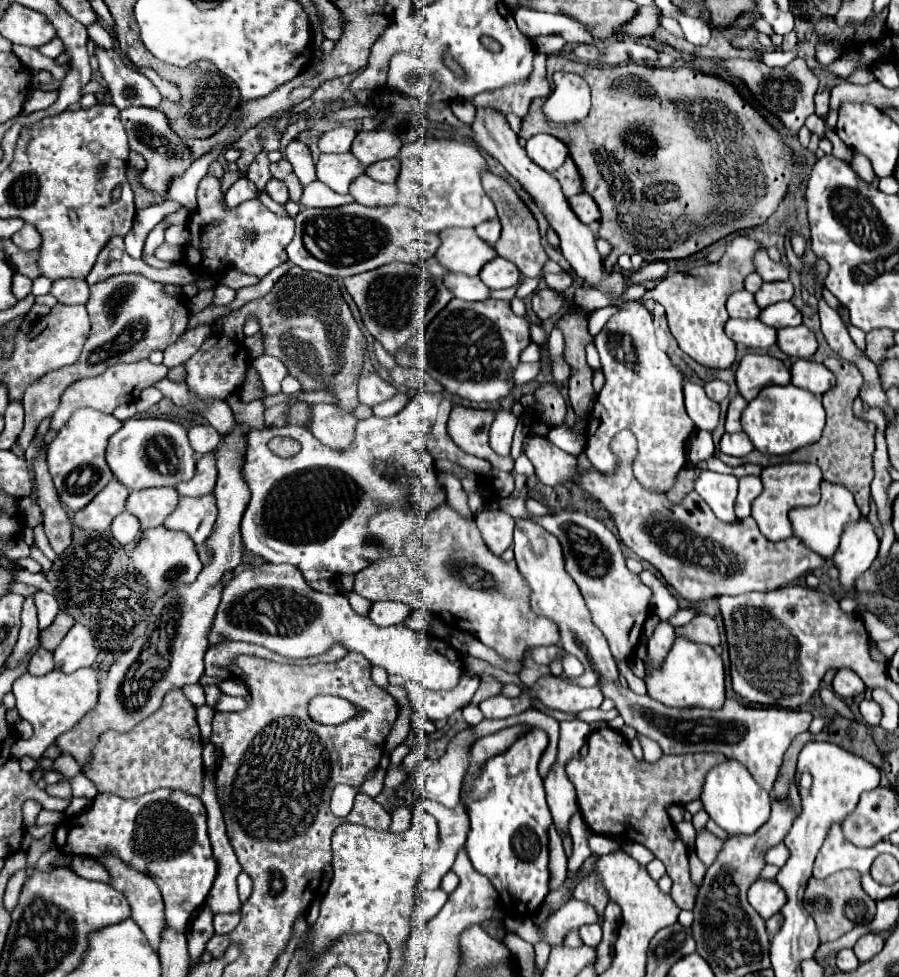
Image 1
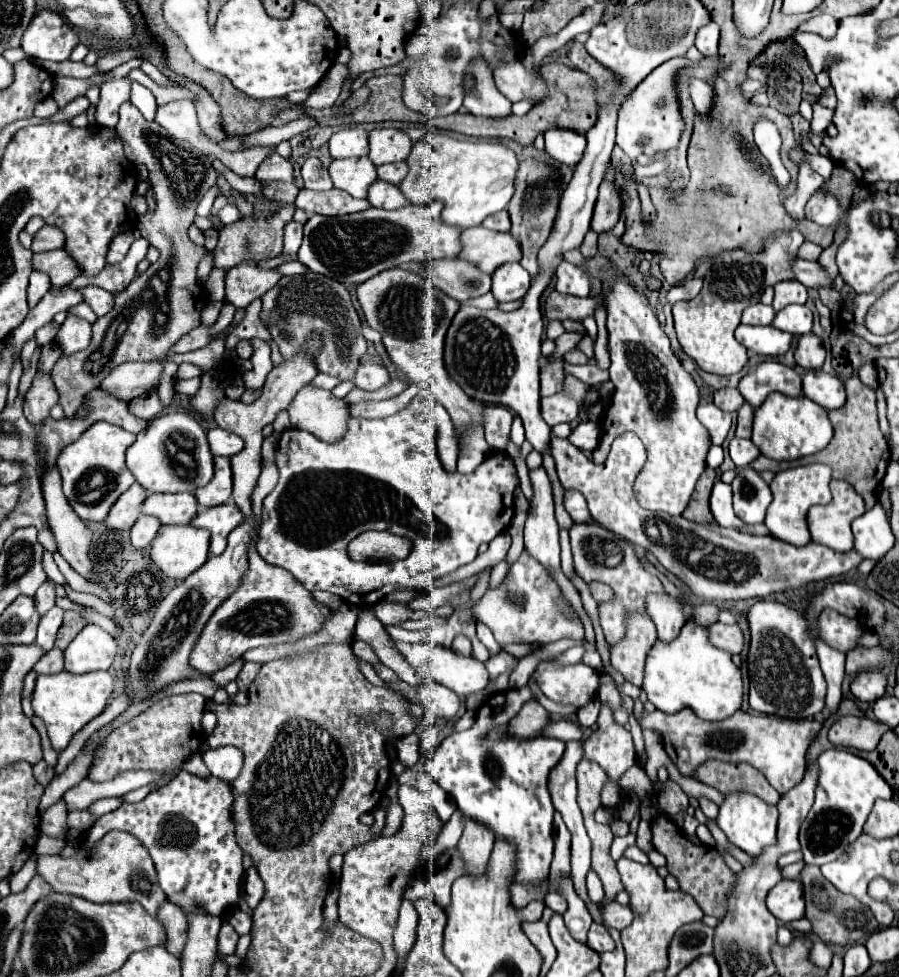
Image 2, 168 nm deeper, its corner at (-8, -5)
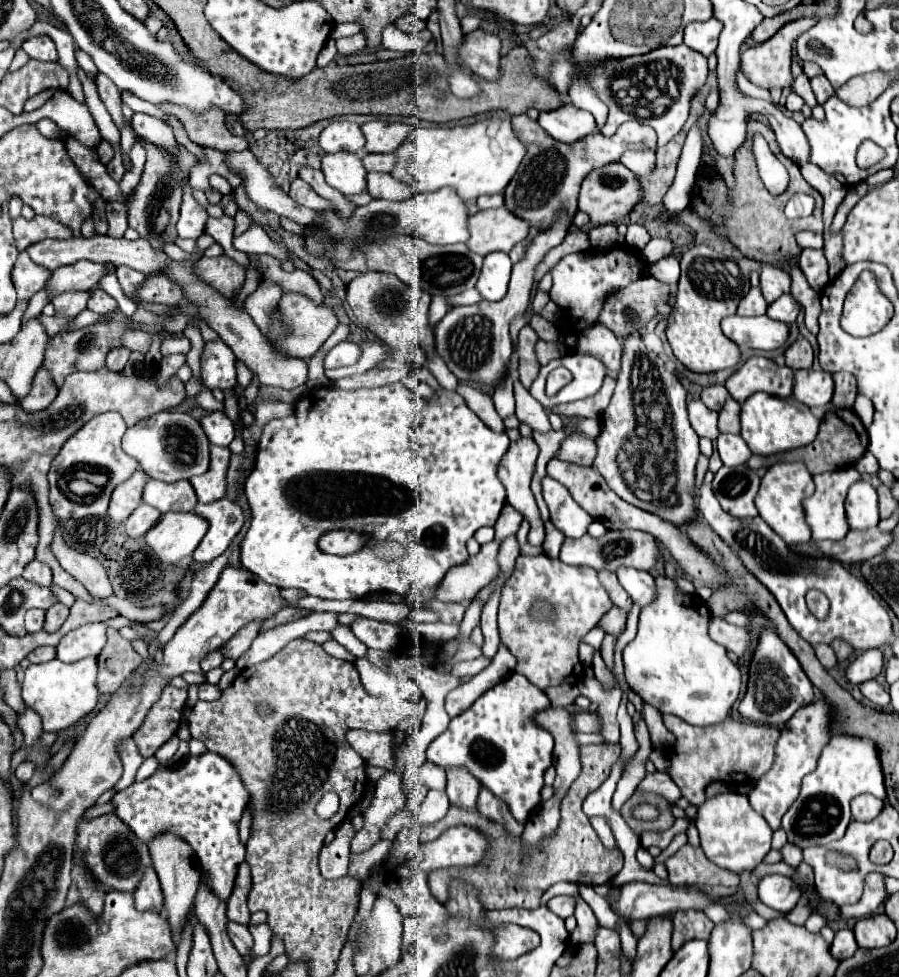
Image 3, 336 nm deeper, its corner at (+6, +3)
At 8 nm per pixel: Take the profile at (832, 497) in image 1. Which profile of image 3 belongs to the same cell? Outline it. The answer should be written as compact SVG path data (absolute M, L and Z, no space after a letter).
M853 467L831 471L831 473L813 475L815 493L803 501L803 507L805 507L805 517L807 517L807 523L809 523L809 527L813 531L813 539L815 541L821 541L821 539L839 541L839 539L843 539L847 535L849 523L847 523L847 517L845 517L843 503L845 503L849 485L855 483L855 481L859 481L859 479L861 479L861 475Z

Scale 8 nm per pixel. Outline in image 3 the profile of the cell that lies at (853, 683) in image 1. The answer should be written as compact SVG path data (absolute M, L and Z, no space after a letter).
M879 649L863 651L847 669L847 679L855 685L875 679L883 671L883 653Z

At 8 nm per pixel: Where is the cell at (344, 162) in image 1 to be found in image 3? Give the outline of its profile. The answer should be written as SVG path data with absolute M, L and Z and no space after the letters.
M347 151L325 155L323 173L325 173L325 181L343 195L367 192L367 171L359 155Z

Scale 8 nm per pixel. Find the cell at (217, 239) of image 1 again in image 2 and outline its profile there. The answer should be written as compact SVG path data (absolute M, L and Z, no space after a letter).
M289 221L285 225L285 235L283 235L283 251L281 255L295 255L303 237L303 225L297 221Z

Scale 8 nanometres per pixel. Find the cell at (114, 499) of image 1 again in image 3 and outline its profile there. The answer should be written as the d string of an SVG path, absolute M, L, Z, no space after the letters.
M137 471L133 473L133 477L125 483L121 483L111 497L109 503L109 517L117 523L123 523L139 505L141 505L141 495L143 495L143 487L149 481L145 471Z

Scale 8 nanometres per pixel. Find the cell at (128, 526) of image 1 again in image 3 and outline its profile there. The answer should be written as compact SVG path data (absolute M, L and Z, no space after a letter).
M139 505L125 521L125 531L129 537L143 537L159 521L159 517L159 509L153 509L151 505Z

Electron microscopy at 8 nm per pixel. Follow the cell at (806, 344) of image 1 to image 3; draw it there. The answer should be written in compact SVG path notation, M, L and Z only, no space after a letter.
M799 337L787 351L785 351L787 367L791 369L809 369L813 365L813 349L807 339Z

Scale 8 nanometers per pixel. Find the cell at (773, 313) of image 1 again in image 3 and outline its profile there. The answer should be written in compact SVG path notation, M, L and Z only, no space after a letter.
M785 293L785 295L781 295L777 301L773 301L769 305L767 317L775 319L775 321L783 321L783 323L795 323L799 311L801 311L801 305L793 299L793 295Z

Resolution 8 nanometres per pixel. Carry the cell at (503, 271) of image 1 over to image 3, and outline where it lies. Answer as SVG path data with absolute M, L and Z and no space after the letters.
M495 251L489 253L483 261L483 269L479 275L479 281L475 283L475 289L479 295L487 301L499 301L507 293L509 285L509 275L511 275L511 259L507 253Z

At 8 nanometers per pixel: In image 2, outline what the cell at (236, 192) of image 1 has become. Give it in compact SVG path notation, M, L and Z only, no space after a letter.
M229 203L229 205L225 205L219 213L219 219L221 219L221 223L225 223L225 225L229 225L229 223L235 223L239 217L241 217L241 213L239 213L239 209L237 209L237 205L233 205L233 203Z

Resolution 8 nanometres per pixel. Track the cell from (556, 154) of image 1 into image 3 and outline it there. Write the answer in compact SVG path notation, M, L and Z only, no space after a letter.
M563 103L559 109L541 113L539 123L551 137L565 143L597 133L595 117L589 111L575 107L573 103Z

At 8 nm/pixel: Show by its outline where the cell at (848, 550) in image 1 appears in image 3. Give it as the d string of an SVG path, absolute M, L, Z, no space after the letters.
M861 479L849 487L849 495L845 501L847 521L851 529L867 529L879 523L879 509L877 509L877 491L875 487Z

